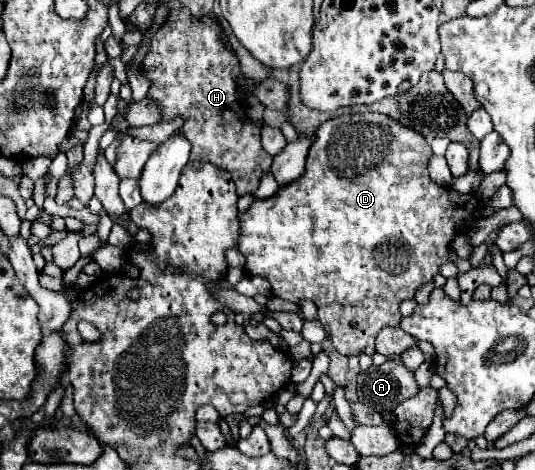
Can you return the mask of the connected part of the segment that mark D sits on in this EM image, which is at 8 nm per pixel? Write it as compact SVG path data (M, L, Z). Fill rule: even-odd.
M376 112L342 114L342 116L336 116L328 122L324 122L318 128L318 132L314 134L314 140L312 140L312 146L308 152L308 160L306 160L304 176L296 184L290 184L288 188L280 188L268 200L254 200L252 206L244 214L240 214L238 250L246 256L246 272L252 276L264 276L272 286L272 294L282 300L288 300L288 302L312 300L318 306L320 322L326 328L332 346L340 354L344 354L344 356L360 356L360 354L372 356L376 352L374 340L376 340L378 332L386 326L400 324L400 318L402 318L398 312L400 302L414 298L416 290L422 284L432 282L434 276L440 274L440 266L444 262L448 262L452 240L456 238L456 234L460 234L460 230L464 230L466 226L470 226L476 220L478 210L480 210L480 198L476 194L472 194L472 192L458 194L450 186L438 186L436 182L432 182L432 178L428 176L428 160L430 158L432 158L432 148L426 142L426 138L420 132L406 128L404 124L400 124L398 120L394 120L386 114L376 114ZM350 322L356 322L356 328L352 328Z

